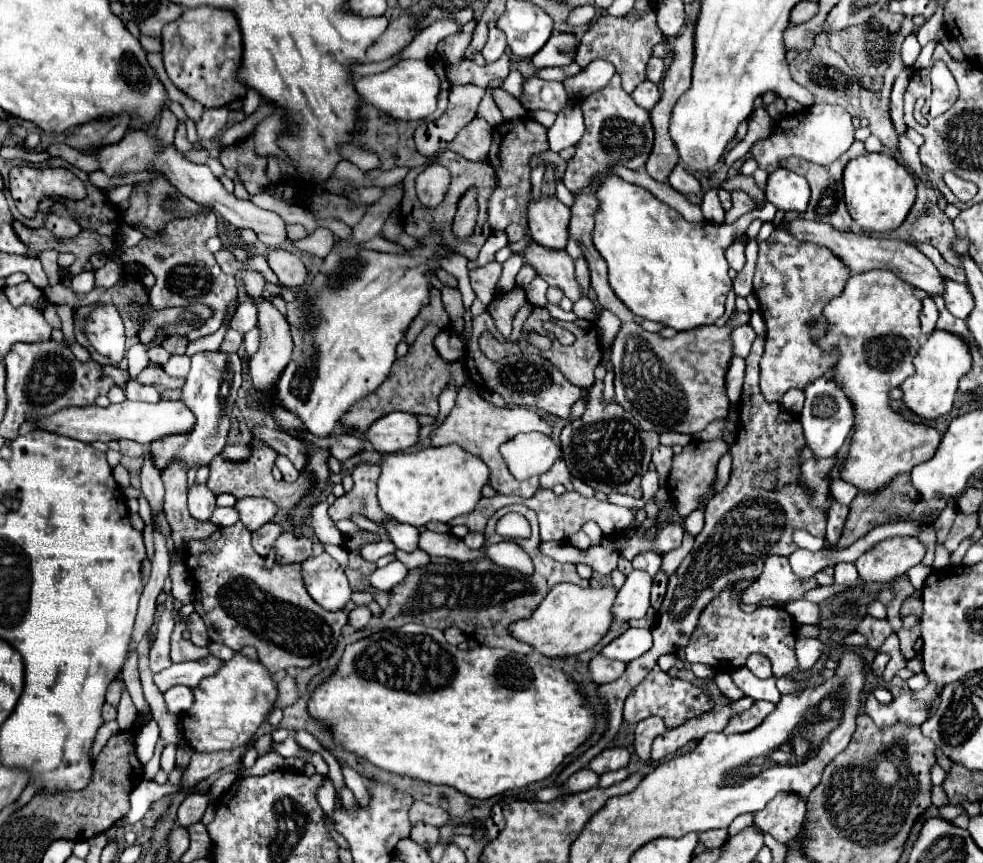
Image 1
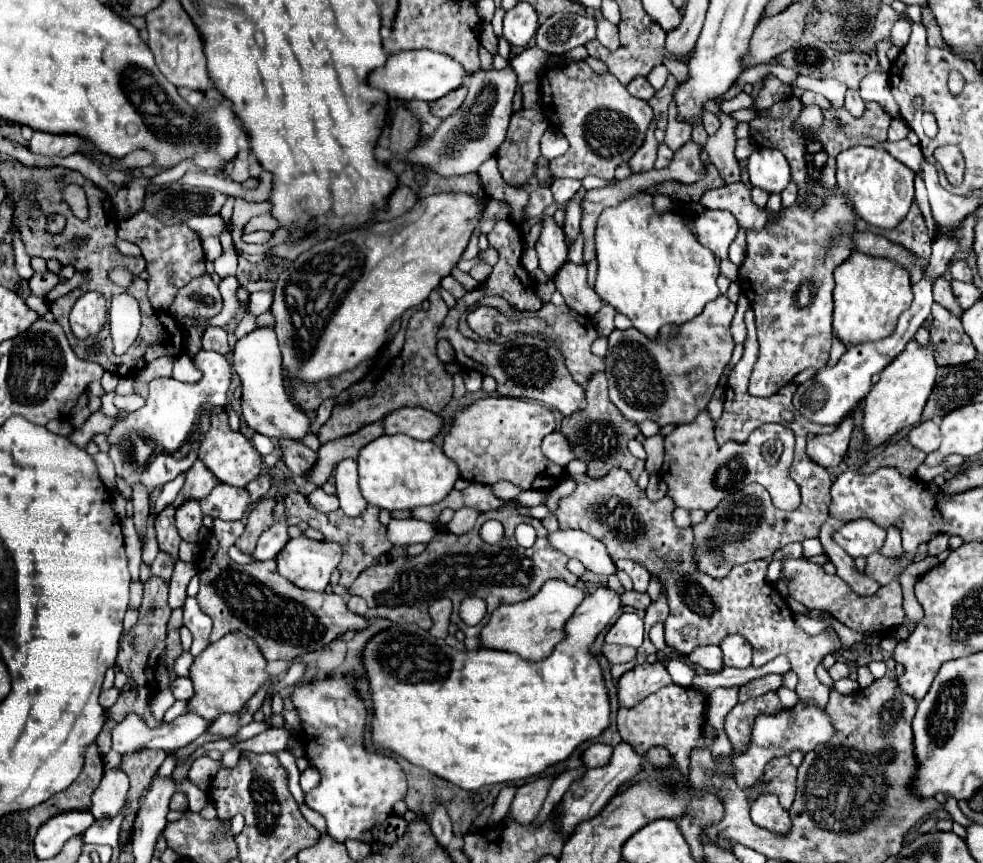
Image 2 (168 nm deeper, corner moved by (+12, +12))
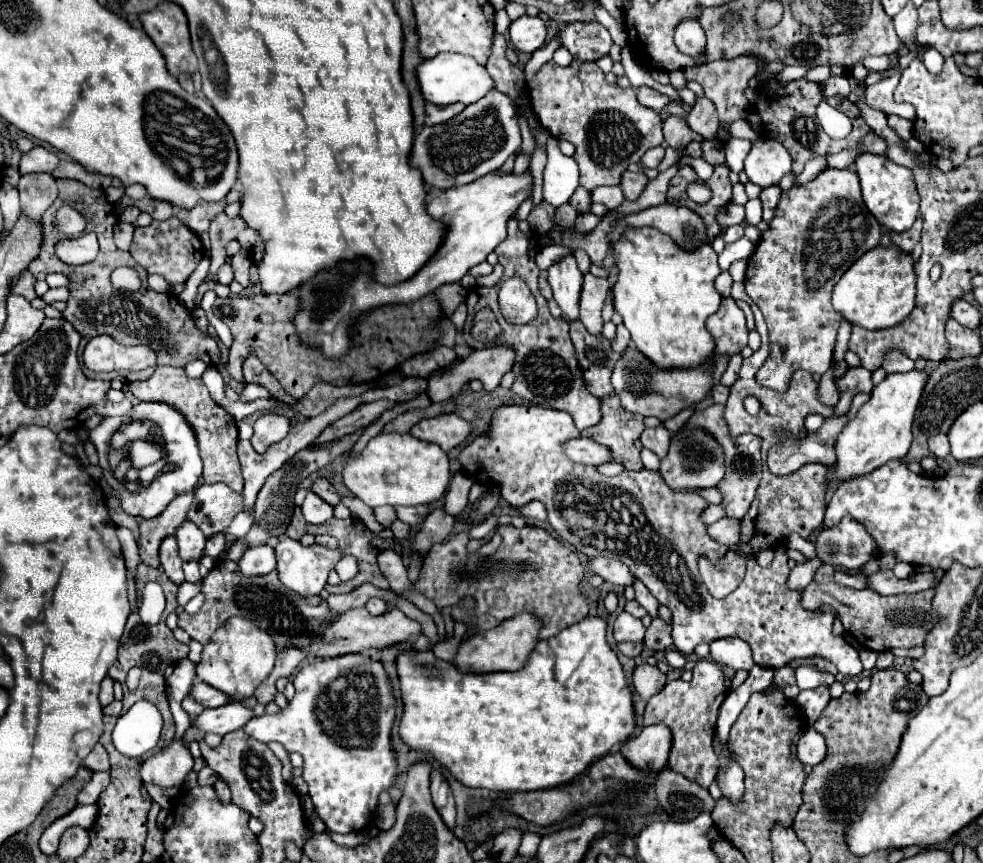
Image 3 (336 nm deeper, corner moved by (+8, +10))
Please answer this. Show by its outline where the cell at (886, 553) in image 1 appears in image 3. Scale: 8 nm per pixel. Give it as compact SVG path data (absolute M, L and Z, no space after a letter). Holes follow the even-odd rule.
M844 518L834 528L822 528L814 540L816 554L824 564L860 568L878 554L876 540L854 518Z

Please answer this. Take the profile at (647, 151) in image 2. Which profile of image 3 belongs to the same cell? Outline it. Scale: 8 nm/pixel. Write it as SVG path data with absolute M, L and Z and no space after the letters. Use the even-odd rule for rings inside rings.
M638 168L638 170L626 170L622 174L622 192L628 200L636 200L640 196L640 192L644 190L644 186L648 184L648 176L646 176L646 168Z

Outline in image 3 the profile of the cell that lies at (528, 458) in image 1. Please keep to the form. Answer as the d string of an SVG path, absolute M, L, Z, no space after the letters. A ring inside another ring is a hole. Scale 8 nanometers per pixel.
M570 438L564 442L562 446L564 454L572 460L572 462L580 462L580 464L602 464L602 462L610 462L610 452L608 448L600 446L598 442L592 442L590 438Z

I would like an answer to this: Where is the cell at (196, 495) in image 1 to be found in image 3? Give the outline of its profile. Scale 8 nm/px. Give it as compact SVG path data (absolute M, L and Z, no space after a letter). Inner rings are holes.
M190 520L182 522L174 536L178 540L182 560L200 560L204 546L206 546L206 536L194 522Z

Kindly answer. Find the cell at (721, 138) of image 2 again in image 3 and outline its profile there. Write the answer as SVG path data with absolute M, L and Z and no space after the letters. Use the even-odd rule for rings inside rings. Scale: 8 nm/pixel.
M742 54L742 56L736 56L732 60L714 60L714 62L708 62L708 64L702 64L702 66L694 66L694 68L686 68L684 70L684 76L686 80L694 80L698 82L702 88L704 88L704 94L716 104L716 110L718 110L718 116L720 116L720 130L718 130L718 140L722 144L728 144L732 134L730 134L730 122L734 120L742 120L748 116L748 100L744 96L744 90L748 88L748 82L750 78L756 76L758 72L758 56L756 54Z

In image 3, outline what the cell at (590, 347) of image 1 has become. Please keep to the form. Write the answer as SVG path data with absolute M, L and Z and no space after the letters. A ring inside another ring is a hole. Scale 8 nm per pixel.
M580 320L570 322L570 338L576 348L588 392L596 398L614 392L610 384L610 374L620 354L612 352L608 338L604 334L590 334Z

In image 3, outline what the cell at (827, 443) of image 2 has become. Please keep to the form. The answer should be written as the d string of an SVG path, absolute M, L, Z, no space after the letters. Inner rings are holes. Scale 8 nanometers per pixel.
M860 394L856 400L852 400L850 414L842 418L830 418L822 424L822 428L816 434L808 434L806 438L796 438L786 434L782 438L782 444L772 446L768 451L768 468L772 474L784 476L788 472L798 470L806 462L820 462L826 466L836 464L836 438L844 428L844 422L850 422L856 418L856 412L860 410Z

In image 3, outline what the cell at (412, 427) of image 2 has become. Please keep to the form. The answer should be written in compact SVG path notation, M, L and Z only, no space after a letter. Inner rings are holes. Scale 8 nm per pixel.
M450 412L420 420L416 426L412 426L410 434L416 436L418 440L438 444L444 452L448 452L466 440L466 436L470 434L470 424L456 416L454 412Z

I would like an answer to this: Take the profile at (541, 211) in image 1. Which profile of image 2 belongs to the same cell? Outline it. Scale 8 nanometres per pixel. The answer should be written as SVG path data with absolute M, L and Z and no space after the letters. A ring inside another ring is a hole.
M544 218L544 228L536 242L536 252L540 256L542 272L548 276L548 280L554 280L556 270L560 270L564 262L568 262L564 232L554 224L554 218Z

